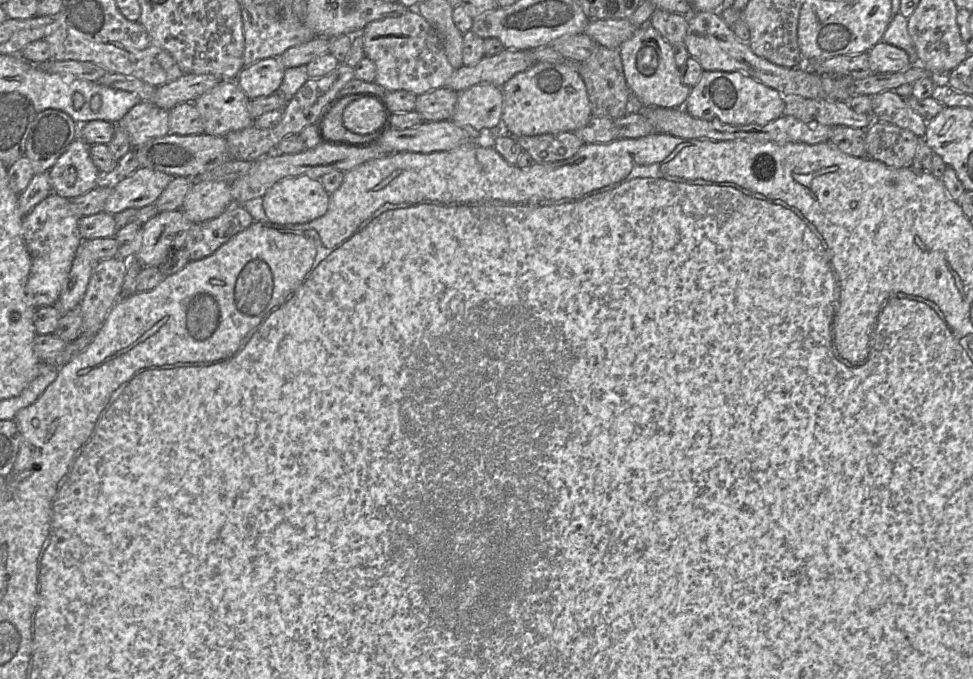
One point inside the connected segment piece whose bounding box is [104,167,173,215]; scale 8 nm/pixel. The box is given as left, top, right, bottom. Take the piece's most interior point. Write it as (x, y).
(143, 187)

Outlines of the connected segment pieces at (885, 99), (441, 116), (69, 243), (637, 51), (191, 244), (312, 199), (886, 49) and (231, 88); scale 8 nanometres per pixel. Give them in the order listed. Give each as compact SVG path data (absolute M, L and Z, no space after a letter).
M884 91L871 96L875 121L885 122L924 138L927 122L895 91Z
M440 87L416 96L414 111L423 122L451 120L458 92L448 87Z
M51 192L24 217L22 232L31 256L26 282L27 299L35 309L53 305L59 298L76 252L83 239L78 227L79 217L70 209L70 200Z
M651 25L637 27L631 38L620 47L624 76L632 93L643 106L663 108L683 107L691 88L682 81L680 68L674 59L673 45Z
M234 204L216 218L192 224L184 248L190 260L203 259L253 222L253 217L243 205Z
M308 176L284 178L269 188L262 197L267 221L277 225L300 225L311 222L327 212L329 195L319 179Z
M883 41L874 45L867 54L873 73L902 72L911 66L910 58L903 49Z
M231 80L221 81L193 101L201 115L204 133L217 136L225 136L254 124L249 102L246 94Z

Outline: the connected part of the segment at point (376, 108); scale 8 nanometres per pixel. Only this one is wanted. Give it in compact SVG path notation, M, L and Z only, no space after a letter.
M354 94L354 101L351 101L342 114L342 123L346 129L353 133L367 135L381 125L384 119L384 112L374 94Z

